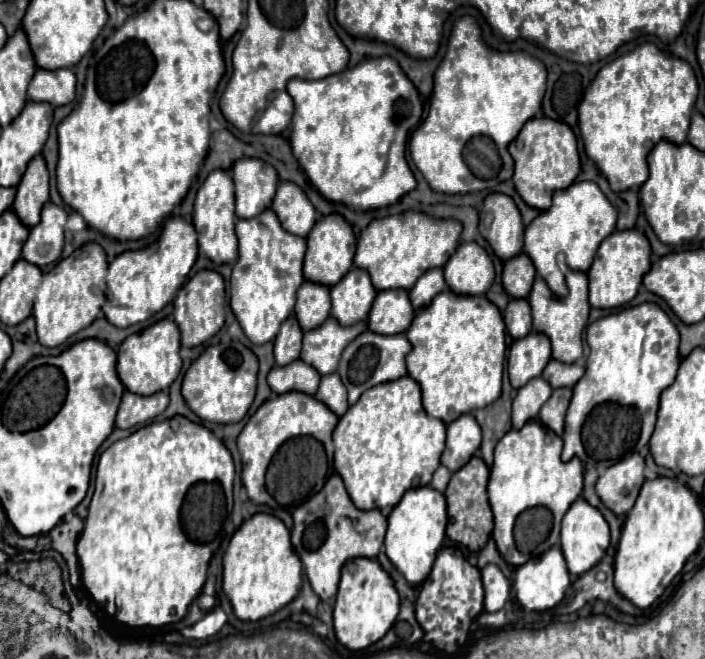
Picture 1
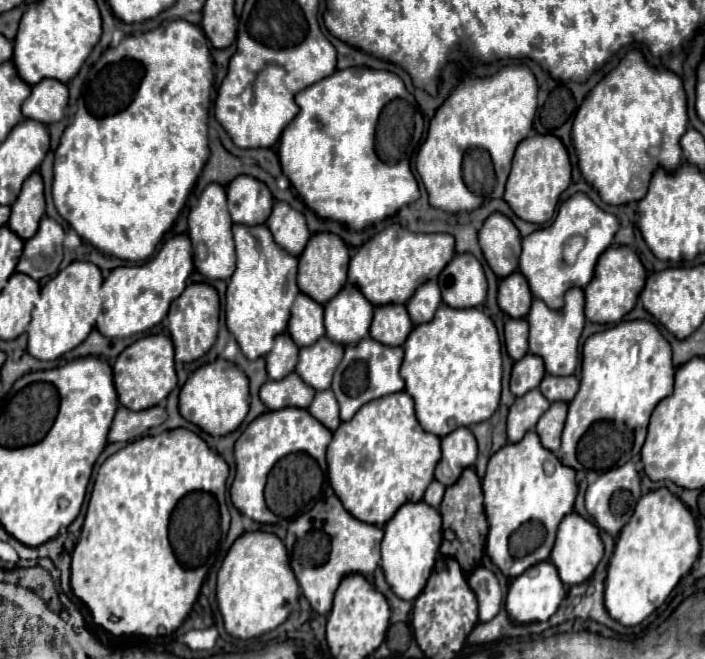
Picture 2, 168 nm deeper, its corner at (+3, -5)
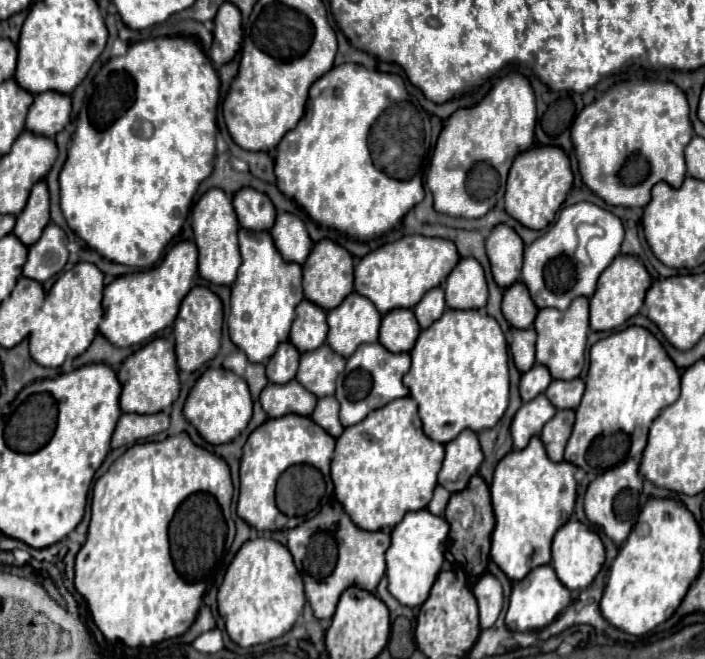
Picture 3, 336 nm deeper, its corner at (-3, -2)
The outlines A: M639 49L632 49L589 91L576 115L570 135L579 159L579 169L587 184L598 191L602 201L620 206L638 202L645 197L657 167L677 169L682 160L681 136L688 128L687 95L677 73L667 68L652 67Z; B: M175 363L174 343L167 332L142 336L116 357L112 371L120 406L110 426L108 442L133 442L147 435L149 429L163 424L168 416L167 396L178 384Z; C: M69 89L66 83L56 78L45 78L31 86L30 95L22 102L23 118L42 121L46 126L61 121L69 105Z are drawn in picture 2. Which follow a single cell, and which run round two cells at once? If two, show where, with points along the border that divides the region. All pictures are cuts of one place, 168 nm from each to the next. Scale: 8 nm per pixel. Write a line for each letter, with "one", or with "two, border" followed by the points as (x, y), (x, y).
A: one
B: two, border (164, 403), (150, 405), (142, 409), (131, 409), (126, 405), (120, 405)
C: one

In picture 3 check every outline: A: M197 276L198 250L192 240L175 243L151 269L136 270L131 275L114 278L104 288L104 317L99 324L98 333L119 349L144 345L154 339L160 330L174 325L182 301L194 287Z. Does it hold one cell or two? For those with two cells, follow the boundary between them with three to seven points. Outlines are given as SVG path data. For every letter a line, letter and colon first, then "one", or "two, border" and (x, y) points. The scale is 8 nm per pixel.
A: one

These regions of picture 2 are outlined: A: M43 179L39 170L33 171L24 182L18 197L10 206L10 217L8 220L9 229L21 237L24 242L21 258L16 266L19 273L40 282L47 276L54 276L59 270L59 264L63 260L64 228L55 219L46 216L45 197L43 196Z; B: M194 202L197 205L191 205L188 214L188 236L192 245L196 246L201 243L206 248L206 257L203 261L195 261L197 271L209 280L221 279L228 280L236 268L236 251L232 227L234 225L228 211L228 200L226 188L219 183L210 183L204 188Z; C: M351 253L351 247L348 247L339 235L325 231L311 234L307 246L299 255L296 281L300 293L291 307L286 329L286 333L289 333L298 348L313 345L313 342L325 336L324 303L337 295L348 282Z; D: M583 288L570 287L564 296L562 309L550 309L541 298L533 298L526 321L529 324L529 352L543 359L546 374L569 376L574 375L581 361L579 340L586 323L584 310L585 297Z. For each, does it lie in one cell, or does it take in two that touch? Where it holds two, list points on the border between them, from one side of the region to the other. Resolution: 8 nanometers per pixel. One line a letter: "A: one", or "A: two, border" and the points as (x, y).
A: two, border (45, 216), (38, 222), (37, 228), (32, 235), (24, 242)
B: one
C: two, border (300, 293), (304, 292), (323, 304)
D: one

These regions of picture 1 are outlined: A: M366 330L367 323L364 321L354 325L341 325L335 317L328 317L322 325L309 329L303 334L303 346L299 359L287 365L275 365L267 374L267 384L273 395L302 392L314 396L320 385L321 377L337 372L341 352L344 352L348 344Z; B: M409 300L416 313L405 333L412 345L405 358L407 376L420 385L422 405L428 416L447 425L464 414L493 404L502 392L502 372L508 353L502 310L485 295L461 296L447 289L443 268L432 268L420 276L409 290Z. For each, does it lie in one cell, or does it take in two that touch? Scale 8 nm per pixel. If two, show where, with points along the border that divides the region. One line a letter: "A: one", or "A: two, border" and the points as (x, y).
A: two, border (299, 359), (310, 364), (320, 377)
B: two, border (446, 289), (444, 288), (440, 291), (429, 303), (416, 312)

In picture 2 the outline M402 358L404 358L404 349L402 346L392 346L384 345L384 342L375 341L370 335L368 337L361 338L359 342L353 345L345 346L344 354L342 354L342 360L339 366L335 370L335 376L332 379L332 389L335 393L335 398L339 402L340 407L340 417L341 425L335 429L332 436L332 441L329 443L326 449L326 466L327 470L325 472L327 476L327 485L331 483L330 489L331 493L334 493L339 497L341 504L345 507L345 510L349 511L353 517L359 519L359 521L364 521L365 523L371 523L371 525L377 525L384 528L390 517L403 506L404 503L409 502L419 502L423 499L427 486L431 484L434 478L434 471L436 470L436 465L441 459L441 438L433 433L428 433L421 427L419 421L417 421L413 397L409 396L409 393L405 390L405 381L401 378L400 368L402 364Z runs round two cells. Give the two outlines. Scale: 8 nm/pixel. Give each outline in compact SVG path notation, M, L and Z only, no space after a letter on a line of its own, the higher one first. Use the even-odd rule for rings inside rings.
M370 335L353 345L345 346L330 387L339 402L342 421L352 419L361 406L373 399L405 390L405 381L400 375L402 358L404 358L402 346L384 345L384 342L375 341Z
M397 391L365 403L349 421L342 421L335 429L326 449L327 485L339 497L345 510L353 517L384 528L390 517L404 503L419 502L434 478L436 465L441 459L441 438L428 433L417 421L413 397L407 391Z

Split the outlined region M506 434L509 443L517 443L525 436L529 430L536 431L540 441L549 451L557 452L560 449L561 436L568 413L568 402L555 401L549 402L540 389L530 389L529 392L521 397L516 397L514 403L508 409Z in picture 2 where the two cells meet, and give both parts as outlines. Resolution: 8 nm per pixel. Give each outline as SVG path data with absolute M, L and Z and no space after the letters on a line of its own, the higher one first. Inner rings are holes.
M530 389L521 397L516 397L508 409L506 434L509 443L517 443L529 430L534 430L540 417L549 409L551 402L540 389Z
M555 401L540 417L534 427L540 441L549 451L557 452L560 449L561 436L568 413L568 402Z

